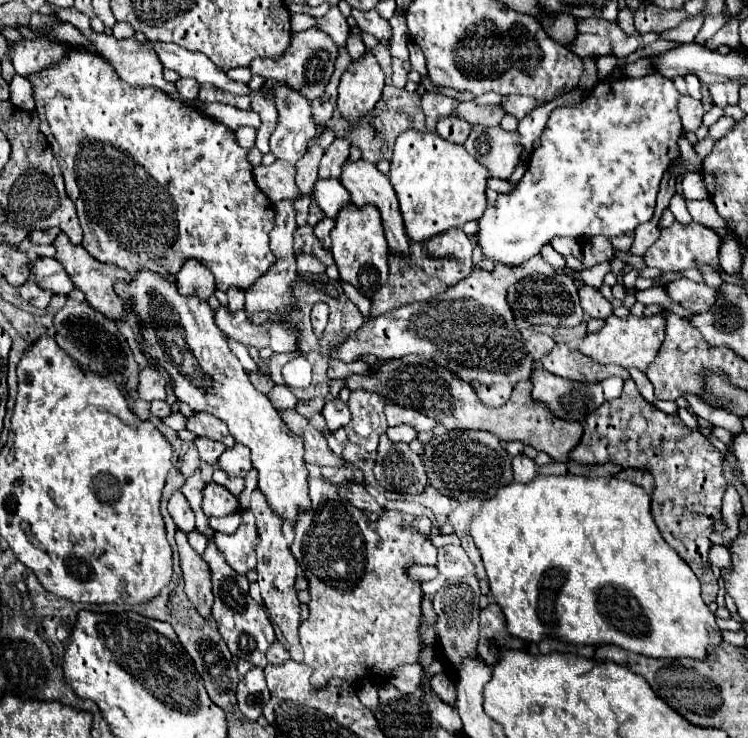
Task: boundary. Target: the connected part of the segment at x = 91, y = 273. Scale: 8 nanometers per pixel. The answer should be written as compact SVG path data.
M61 232L57 236L57 240L53 242L55 250L57 250L57 260L63 264L63 268L67 270L69 278L73 280L73 284L85 294L85 300L99 312L103 312L105 316L113 318L113 320L119 320L119 318L129 318L131 312L125 310L121 298L115 294L113 290L113 280L129 280L129 272L127 270L121 270L119 266L109 266L109 264L103 264L103 262L97 262L93 256L89 256L89 252L83 248L83 246L75 246L69 242L69 238Z

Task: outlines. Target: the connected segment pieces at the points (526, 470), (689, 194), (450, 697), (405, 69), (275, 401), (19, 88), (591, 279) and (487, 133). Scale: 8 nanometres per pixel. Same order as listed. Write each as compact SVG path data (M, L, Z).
M519 454L513 458L513 472L515 472L515 480L517 482L529 482L535 478L537 474L537 466L531 458Z
M689 172L681 186L683 186L685 200L705 200L705 198L709 198L709 192L705 188L703 176L699 172Z
M435 674L431 678L431 688L445 704L455 704L455 684L447 674Z
M393 58L393 86L395 88L403 88L407 82L407 74L411 70L409 62L403 62L399 58Z
M275 384L267 396L269 396L271 404L273 404L277 410L295 408L295 404L297 404L297 400L295 400L293 392L291 392L287 386L279 386L279 384Z
M15 74L15 78L11 80L11 102L25 110L25 112L33 112L35 110L35 100L33 100L33 88L31 82L25 76Z
M603 262L603 264L597 264L597 266L587 268L587 270L575 270L575 276L585 280L585 284L589 284L593 288L601 288L603 276L609 272L609 268L611 268L609 262Z
M473 126L465 148L487 166L491 176L507 180L521 156L519 132L507 132L501 126Z

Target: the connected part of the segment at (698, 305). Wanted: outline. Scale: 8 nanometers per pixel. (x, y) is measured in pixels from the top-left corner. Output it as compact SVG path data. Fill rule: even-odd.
M687 278L673 280L667 286L667 292L675 302L691 308L693 312L707 312L717 302L717 298L721 298L719 288L711 288L707 284L699 284Z

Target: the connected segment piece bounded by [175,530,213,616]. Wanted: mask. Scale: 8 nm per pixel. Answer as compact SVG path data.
M177 530L175 540L179 546L179 556L181 556L181 570L183 570L183 580L185 580L185 592L199 610L201 616L211 616L211 604L213 604L213 584L211 584L211 572L201 554L197 554L189 540L187 534Z

